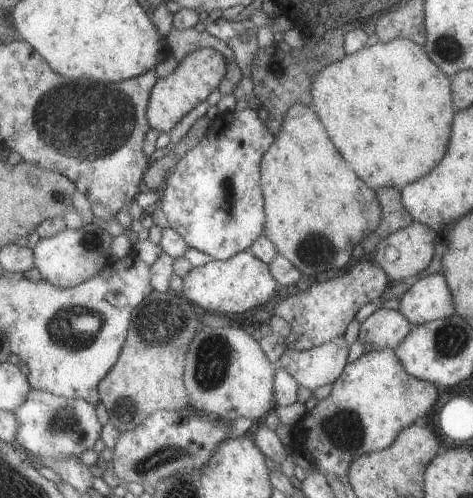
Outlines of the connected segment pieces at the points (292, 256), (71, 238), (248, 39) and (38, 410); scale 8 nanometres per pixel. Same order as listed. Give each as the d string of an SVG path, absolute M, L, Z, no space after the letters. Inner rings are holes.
M292 104L288 108L282 130L275 135L274 144L262 158L260 172L266 214L263 235L276 244L278 254L292 262L306 276L316 276L326 270L340 270L348 262L353 262L354 247L361 245L362 238L370 236L380 226L382 208L374 190L370 190L366 182L362 182L354 170L348 168L346 160L332 144L326 128L312 107Z
M87 224L78 230L66 228L56 232L50 238L42 238L34 247L33 256L35 267L38 268L45 282L54 284L57 288L73 288L102 272L112 261L110 246L113 236L98 224Z
M223 17L214 22L205 22L206 31L214 37L223 40L236 56L238 67L251 76L252 60L258 52L258 27L250 20L232 22Z
M31 389L26 396L26 402L14 410L14 416L18 420L18 432L16 432L16 445L31 459L38 461L40 458L52 458L52 460L66 460L66 458L81 458L82 453L94 448L96 441L101 438L101 424L96 410L92 404L81 399L68 399L50 392Z

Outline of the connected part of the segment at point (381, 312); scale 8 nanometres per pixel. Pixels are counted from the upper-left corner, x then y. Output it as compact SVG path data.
M378 308L361 325L358 341L376 344L379 348L396 348L408 332L411 323L398 311Z

